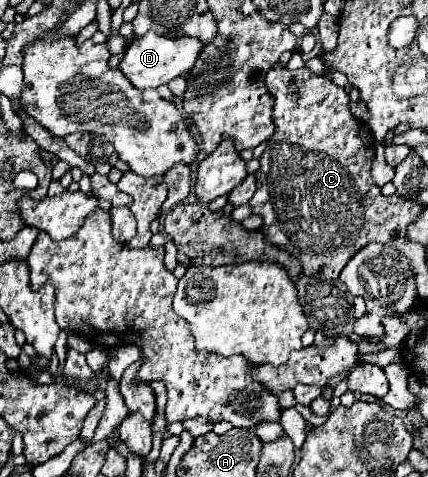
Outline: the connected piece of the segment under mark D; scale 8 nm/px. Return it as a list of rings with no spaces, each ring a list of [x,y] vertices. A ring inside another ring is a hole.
[[[147,33],[143,37],[135,37],[129,43],[129,47],[119,63],[119,69],[137,89],[159,87],[159,85],[169,83],[175,77],[185,75],[191,69],[191,65],[195,63],[201,49],[203,49],[203,43],[199,43],[199,39],[191,39],[187,35],[185,37],[165,37],[165,35],[157,35],[157,33]]]

